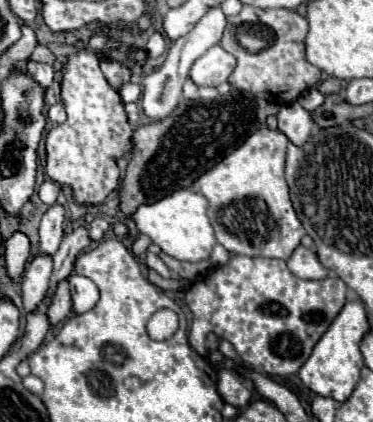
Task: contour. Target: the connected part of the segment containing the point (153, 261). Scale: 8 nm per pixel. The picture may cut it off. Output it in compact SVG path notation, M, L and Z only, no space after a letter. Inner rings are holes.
M147 252L147 266L149 268L153 268L159 276L163 276L163 278L171 278L171 270L163 264L163 260L159 258L159 256L155 256L153 252Z

